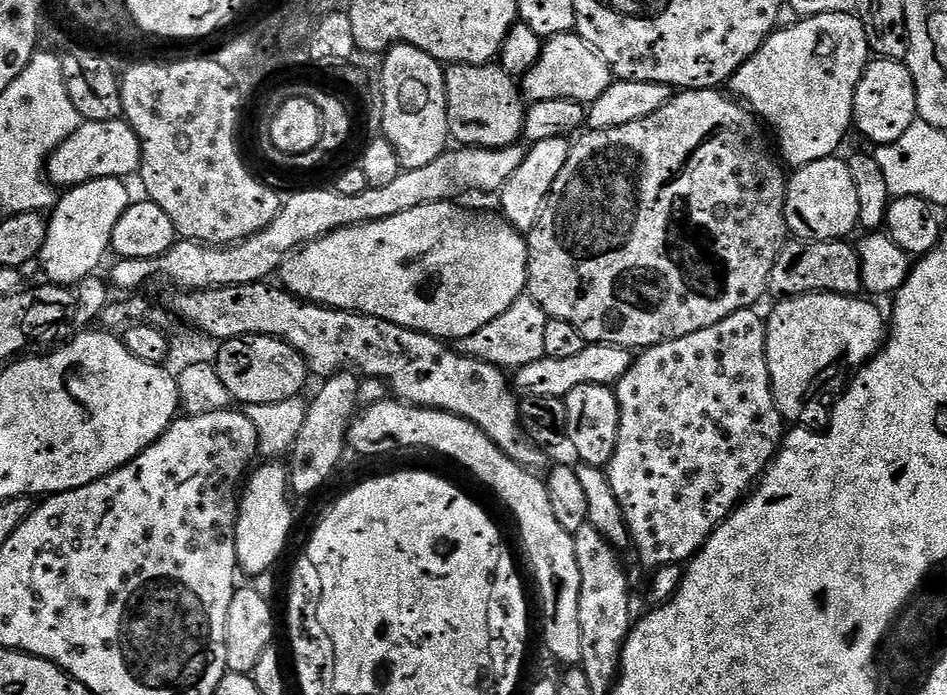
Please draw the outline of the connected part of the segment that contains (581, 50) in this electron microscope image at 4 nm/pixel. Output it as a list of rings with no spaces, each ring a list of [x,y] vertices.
[[[570,31],[544,40],[540,57],[522,77],[522,92],[529,101],[566,98],[587,106],[602,98],[613,82],[614,77],[606,58],[602,58],[602,54],[598,54],[590,42],[576,35],[575,31]]]

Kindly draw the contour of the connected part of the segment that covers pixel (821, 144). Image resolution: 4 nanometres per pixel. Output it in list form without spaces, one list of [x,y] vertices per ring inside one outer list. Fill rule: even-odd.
[[[839,12],[806,16],[796,25],[773,32],[768,41],[732,75],[730,92],[751,108],[769,129],[772,127],[776,131],[775,143],[783,163],[798,169],[803,164],[827,160],[839,153],[836,151],[844,135],[853,127],[854,94],[869,63],[868,39],[859,15]]]

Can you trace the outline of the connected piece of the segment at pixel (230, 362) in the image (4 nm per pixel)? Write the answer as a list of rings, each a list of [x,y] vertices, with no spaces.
[[[239,336],[223,341],[217,348],[220,349],[214,357],[216,373],[237,405],[286,402],[301,395],[305,391],[304,383],[310,380],[308,364],[302,354],[273,336]]]

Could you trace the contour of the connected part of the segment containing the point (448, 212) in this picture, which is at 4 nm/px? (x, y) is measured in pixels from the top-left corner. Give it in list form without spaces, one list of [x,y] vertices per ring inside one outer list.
[[[452,202],[423,204],[378,222],[335,228],[317,240],[311,240],[307,246],[297,248],[280,267],[279,283],[301,300],[382,318],[445,342],[462,340],[506,313],[516,299],[525,295],[528,241],[495,211],[479,216],[468,208],[456,206]]]

